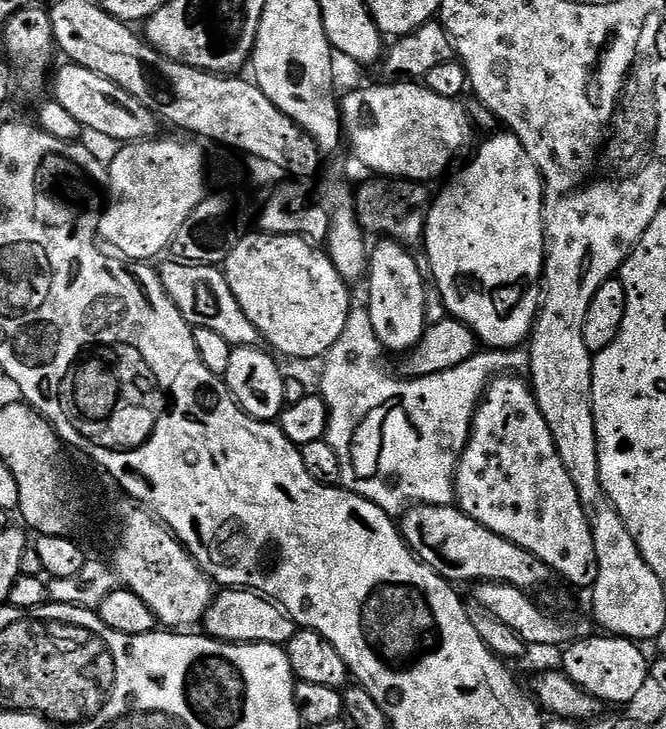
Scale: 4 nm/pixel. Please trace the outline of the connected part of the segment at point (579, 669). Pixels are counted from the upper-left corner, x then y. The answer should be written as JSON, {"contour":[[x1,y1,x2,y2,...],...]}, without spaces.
{"contour":[[593,634,586,640,573,640,563,649,562,671,578,687,596,700,608,704,628,704,650,680,650,660,644,657,639,643,611,634]]}

